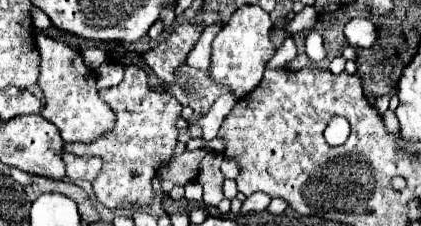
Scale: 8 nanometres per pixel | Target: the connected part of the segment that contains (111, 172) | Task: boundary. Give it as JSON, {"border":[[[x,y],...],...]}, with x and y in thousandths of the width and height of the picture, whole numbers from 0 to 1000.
{"border":[[[302,292],[292,363],[283,381],[268,381],[268,389],[254,389],[254,398],[235,398],[235,416],[240,416],[240,442],[254,451],[259,478],[273,496],[273,558],[268,558],[268,575],[249,584],[245,611],[230,611],[216,637],[154,637],[150,664],[169,673],[178,690],[235,681],[245,699],[245,752],[240,752],[240,770],[221,805],[226,876],[245,912],[283,920],[283,929],[344,920],[344,912],[363,903],[363,876],[368,876],[359,805],[363,805],[363,788],[373,770],[373,743],[411,690],[411,655],[420,637],[420,593],[425,593],[420,566],[416,566],[416,540],[430,513],[435,469],[406,416],[373,416],[373,407],[363,407],[354,389],[354,372],[349,372],[349,327],[330,292]]]}

